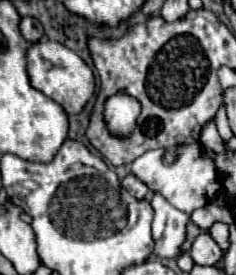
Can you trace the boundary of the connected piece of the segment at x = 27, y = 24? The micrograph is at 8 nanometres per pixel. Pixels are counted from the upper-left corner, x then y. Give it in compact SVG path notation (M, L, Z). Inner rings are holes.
M23 18L21 22L19 22L19 30L21 30L21 34L23 34L23 38L27 40L27 42L37 42L41 36L43 36L43 26L41 26L41 22L39 20L35 20L35 18Z

